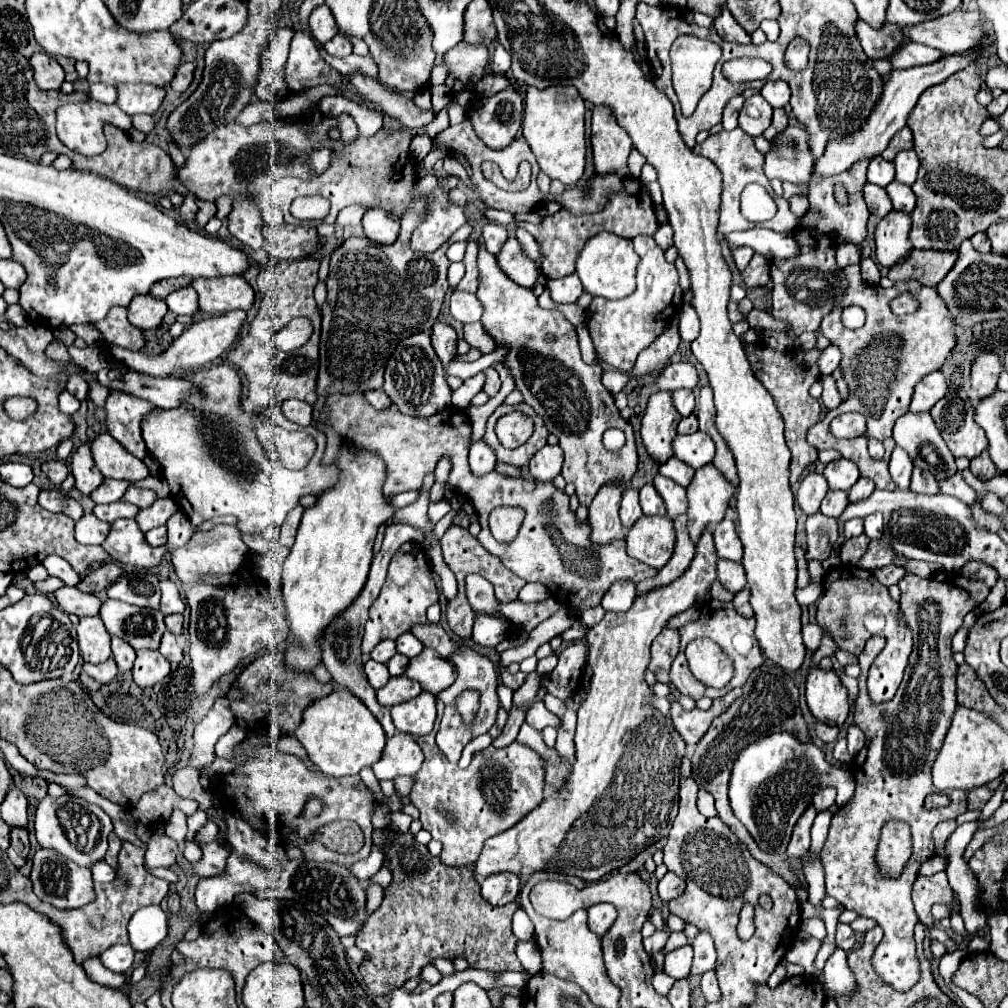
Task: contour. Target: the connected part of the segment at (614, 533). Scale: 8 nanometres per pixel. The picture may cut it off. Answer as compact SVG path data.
M610 483L604 485L598 495L594 497L592 505L588 507L588 527L590 527L590 541L594 545L606 545L618 539L624 539L624 527L618 517L622 485Z

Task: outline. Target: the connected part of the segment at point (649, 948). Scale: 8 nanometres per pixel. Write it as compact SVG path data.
M664 925L662 929L656 929L656 933L652 935L652 937L648 937L648 939L644 939L644 949L646 949L646 953L650 953L650 955L654 955L654 953L658 953L658 951L662 951L662 945L666 943L666 939L668 939L668 935L670 935L670 929Z

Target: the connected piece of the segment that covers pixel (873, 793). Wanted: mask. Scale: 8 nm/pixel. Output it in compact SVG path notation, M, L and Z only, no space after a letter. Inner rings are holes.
M906 573L898 581L898 587L902 591L900 593L900 609L906 617L906 623L910 625L910 629L914 633L914 649L910 653L908 671L906 671L902 685L900 685L898 693L894 695L894 699L886 701L882 705L874 705L866 695L866 675L868 675L868 669L870 669L872 661L876 659L876 655L884 649L884 641L876 641L876 635L870 637L866 641L864 651L858 655L858 665L860 665L862 673L858 677L858 697L854 701L854 723L866 735L866 757L864 757L864 763L862 763L862 757L854 761L854 765L858 767L858 769L852 769L854 779L856 779L856 797L854 797L854 801L848 801L844 807L840 807L836 811L836 815L832 817L830 833L828 833L828 839L824 843L820 861L822 861L824 871L826 871L826 895L834 897L846 909L852 909L862 917L874 919L884 929L884 941L874 951L872 967L882 977L882 981L892 985L896 991L904 993L904 991L912 989L920 977L920 963L918 963L916 945L914 945L914 927L918 923L918 915L914 911L912 897L910 897L912 883L918 875L920 863L926 861L926 857L934 855L932 829L940 821L956 819L960 813L966 811L966 791L954 791L952 793L954 797L950 797L950 805L944 809L938 809L934 813L924 811L924 807L922 807L924 797L928 793L936 793L934 783L932 783L932 763L940 753L940 747L944 743L946 731L948 731L950 721L952 721L952 715L958 707L958 703L956 703L958 665L952 659L950 639L962 627L966 613L976 609L988 597L990 587L982 579L970 579L970 577L962 577L962 575L954 575L954 573L950 573L948 579L940 579L936 575L918 577L914 573ZM892 819L900 819L900 821L908 823L910 831L912 831L912 855L910 855L910 861L898 879L882 873L878 863L876 863L880 831Z

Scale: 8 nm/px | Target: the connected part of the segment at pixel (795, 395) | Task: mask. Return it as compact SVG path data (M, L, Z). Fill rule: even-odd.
M742 341L742 344L743 347L746 347L748 359L752 363L752 369L756 373L758 381L770 391L770 395L774 397L774 401L778 405L778 411L782 413L786 445L792 451L790 481L798 483L802 471L808 465L812 465L816 461L816 457L818 457L818 451L806 443L806 431L808 431L808 427L812 427L818 421L818 415L820 415L820 403L814 397L810 397L810 393L808 393L810 385L820 375L818 365L816 365L816 357L820 355L820 351L818 349L812 349L812 351L792 349L792 351L786 351L786 353L778 353L778 351L770 349L770 347L754 347L754 345L748 345L744 341ZM754 357L756 357L756 361L762 361L762 371L760 373L758 373L758 363L754 365Z

